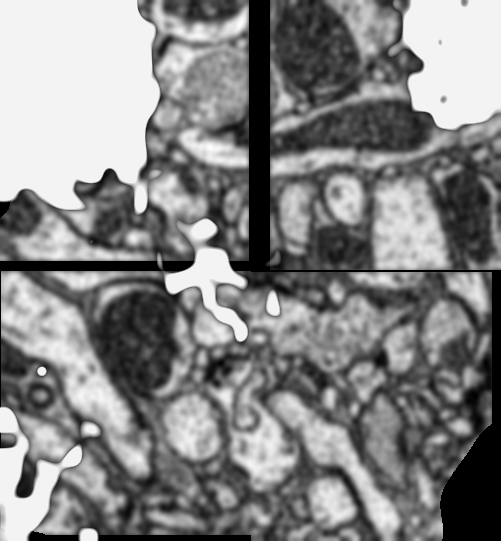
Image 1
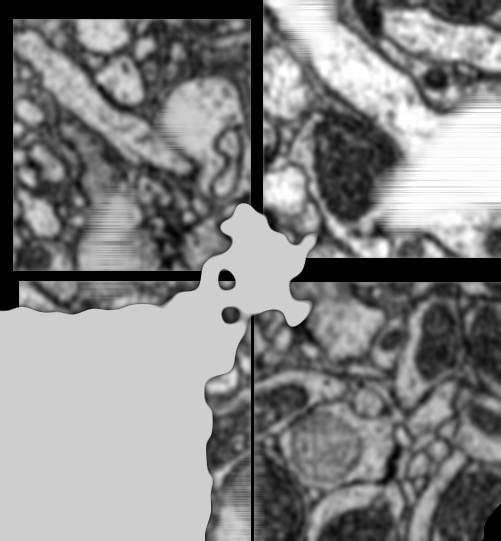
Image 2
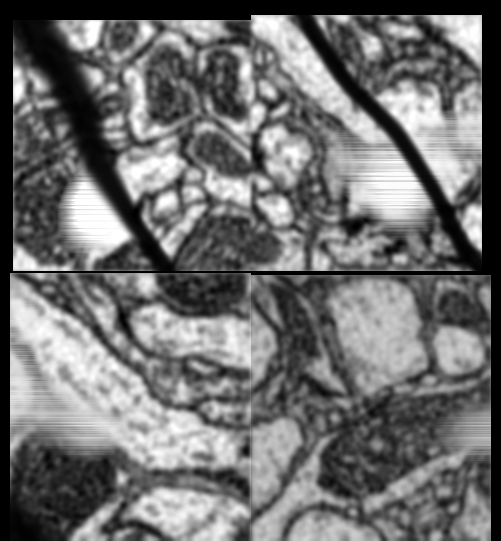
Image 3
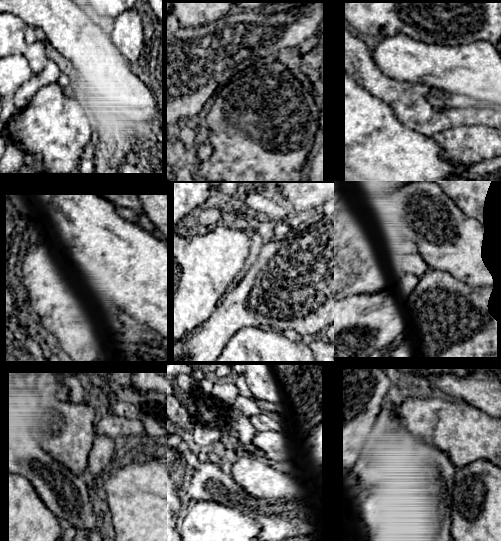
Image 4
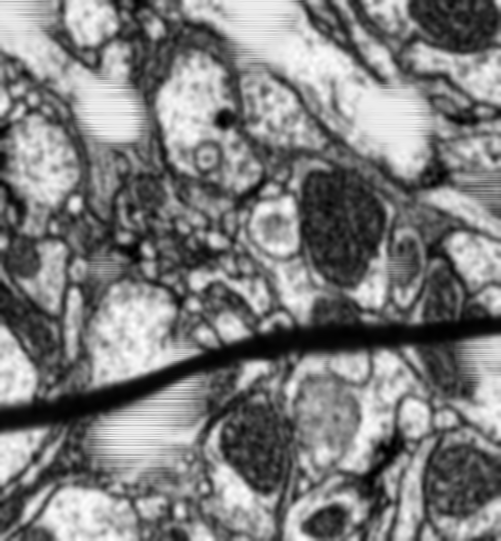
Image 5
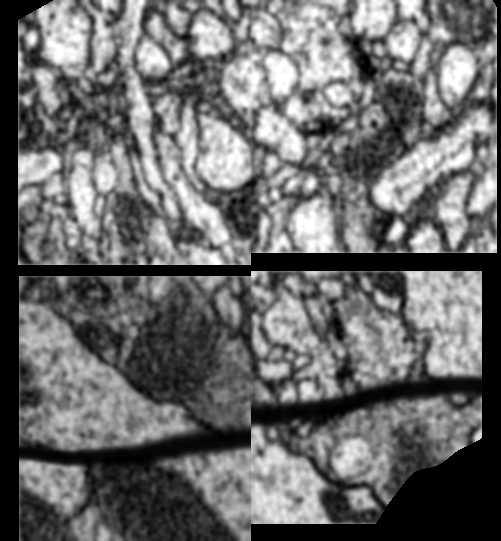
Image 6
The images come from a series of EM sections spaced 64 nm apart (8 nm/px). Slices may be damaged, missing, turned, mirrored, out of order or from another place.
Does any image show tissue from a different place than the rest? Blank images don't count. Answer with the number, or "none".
6

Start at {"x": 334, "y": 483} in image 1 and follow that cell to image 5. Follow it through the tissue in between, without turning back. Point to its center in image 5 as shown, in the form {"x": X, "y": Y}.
{"x": 117, "y": 57}

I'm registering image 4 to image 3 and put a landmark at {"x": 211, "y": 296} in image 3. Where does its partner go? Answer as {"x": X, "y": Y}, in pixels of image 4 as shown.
{"x": 451, "y": 28}

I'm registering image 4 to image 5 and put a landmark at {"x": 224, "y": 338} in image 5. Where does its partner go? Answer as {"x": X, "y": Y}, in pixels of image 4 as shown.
{"x": 241, "y": 483}

